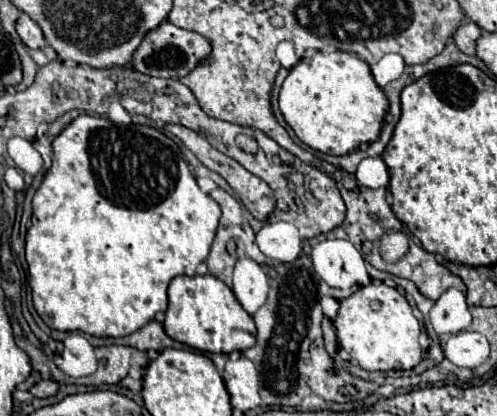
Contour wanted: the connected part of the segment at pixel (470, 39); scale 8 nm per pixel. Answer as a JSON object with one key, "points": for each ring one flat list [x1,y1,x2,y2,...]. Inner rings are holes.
{"points":[[467,22,455,30,453,40,463,54,475,54,475,40,479,36,481,36,481,28,473,22]]}

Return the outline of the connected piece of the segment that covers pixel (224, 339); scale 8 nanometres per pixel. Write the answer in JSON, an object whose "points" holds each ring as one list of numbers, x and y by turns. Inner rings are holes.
{"points":[[177,276,171,280,169,308,165,312,163,328,173,340,187,344,201,352,221,352,231,354,235,350,243,352,255,344,255,322,235,300,231,288,219,278,205,276]]}

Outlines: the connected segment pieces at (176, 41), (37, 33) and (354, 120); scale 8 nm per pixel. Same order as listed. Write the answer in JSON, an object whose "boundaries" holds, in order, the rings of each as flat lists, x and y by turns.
{"boundaries":[[[163,22,155,32,147,34,147,40,135,50,131,66,147,76,159,76,159,78,183,78,191,74,199,64,207,62,211,56,211,42,201,36,199,32,179,28,171,22]],[[25,12,19,14,17,24,15,24,15,30,17,30,17,34,21,36,21,40,23,40,29,48,43,48,43,46,47,44,41,28,39,28]],[[313,52,311,56,305,56,299,60,297,66,293,66,281,86,279,92,279,108,283,112,285,122,293,128,297,138,307,144,309,148,325,154,347,154,361,144,371,144,379,138,383,116,389,108,387,96,383,90,371,80,369,64,357,58,351,52]]]}

